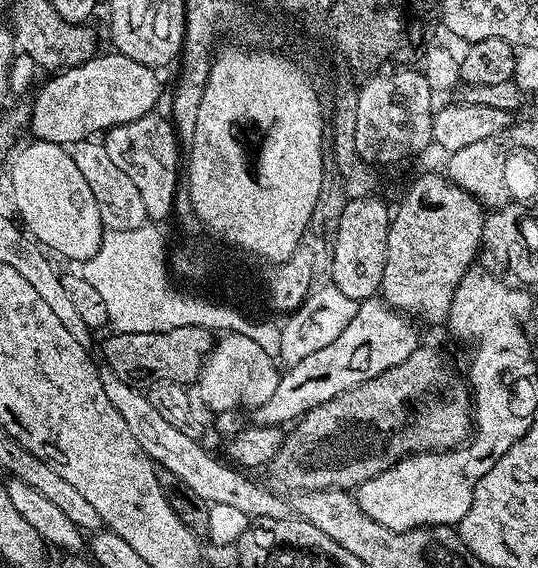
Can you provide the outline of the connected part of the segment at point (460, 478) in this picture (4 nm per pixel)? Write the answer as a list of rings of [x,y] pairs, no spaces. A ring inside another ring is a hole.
[[[471,437],[466,445],[457,448],[447,447],[440,452],[415,453],[412,457],[397,462],[392,469],[383,469],[376,477],[368,476],[358,482],[357,500],[361,511],[387,529],[415,531],[423,527],[423,517],[435,517],[435,527],[457,523],[469,507],[474,485],[501,457],[504,446],[482,445]],[[435,501],[443,501],[443,509],[431,509]],[[447,501],[455,501],[455,505],[447,509]]]

